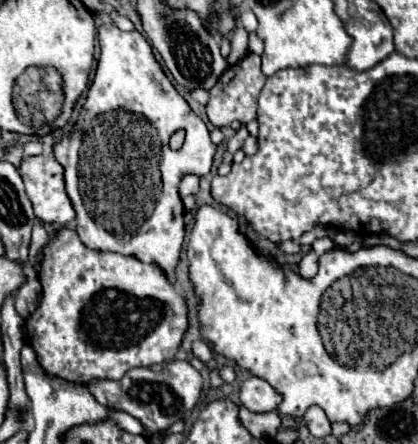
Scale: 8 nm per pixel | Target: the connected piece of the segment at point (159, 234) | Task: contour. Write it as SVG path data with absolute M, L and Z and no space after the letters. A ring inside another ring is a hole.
M102 24L98 28L98 42L98 68L88 90L86 104L80 112L80 122L76 122L70 136L54 144L54 156L64 168L66 192L76 210L76 232L82 244L90 250L118 252L124 256L134 256L146 264L156 264L166 274L168 282L174 284L174 268L184 244L184 204L178 194L178 182L186 172L198 176L208 174L216 146L210 140L206 124L190 110L188 102L170 84L160 64L156 62L150 44L142 38L140 32L124 32L116 24ZM118 110L144 116L146 122L94 122L96 116ZM176 130L184 130L186 140L184 146L174 152L168 146L168 140Z

